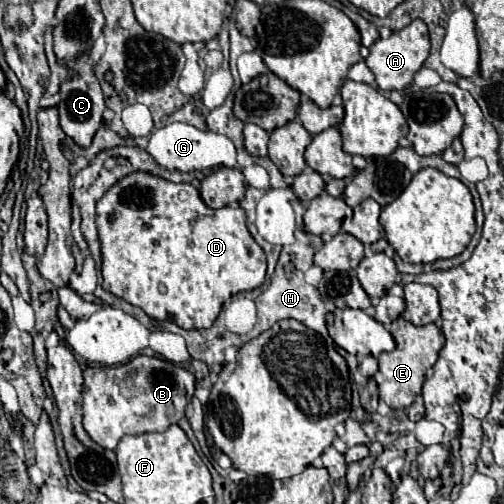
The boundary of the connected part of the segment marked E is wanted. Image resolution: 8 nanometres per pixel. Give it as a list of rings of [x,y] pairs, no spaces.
[[[403,317],[395,319],[391,323],[389,331],[391,331],[397,347],[391,353],[381,353],[379,355],[379,371],[375,373],[373,379],[379,385],[379,397],[389,407],[405,409],[421,393],[421,385],[423,385],[425,373],[427,373],[427,365],[435,365],[435,361],[439,357],[439,351],[443,349],[445,337],[443,337],[443,331],[433,323],[423,325],[423,327],[415,327],[413,323],[405,321]]]

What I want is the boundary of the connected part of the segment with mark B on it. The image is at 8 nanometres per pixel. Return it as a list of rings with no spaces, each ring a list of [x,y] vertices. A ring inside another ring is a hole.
[[[147,355],[117,367],[87,367],[83,379],[83,427],[105,449],[115,449],[125,435],[159,433],[179,423],[195,393],[195,377],[185,367]]]

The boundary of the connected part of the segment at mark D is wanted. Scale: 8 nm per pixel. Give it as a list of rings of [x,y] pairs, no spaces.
[[[135,171],[127,177],[123,177],[121,181],[117,181],[99,201],[97,201],[97,229],[99,229],[99,241],[101,241],[101,273],[103,273],[103,289],[141,307],[151,319],[155,321],[173,321],[179,323],[179,327],[183,329],[207,329],[215,323],[217,315],[221,313],[221,305],[235,293],[241,291],[253,291],[255,287],[259,287],[265,281],[265,271],[267,271],[267,263],[265,263],[265,253],[263,249],[255,243],[255,239],[249,235],[247,231],[247,223],[245,223],[245,211],[241,207],[233,209],[233,207],[221,207],[221,209],[209,209],[203,199],[199,197],[199,191],[191,185],[191,183],[171,183],[165,179],[157,179],[151,173],[143,173],[143,171]]]

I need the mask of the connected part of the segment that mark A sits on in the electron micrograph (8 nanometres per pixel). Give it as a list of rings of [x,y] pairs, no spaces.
[[[415,19],[411,25],[393,31],[391,37],[379,39],[369,47],[369,57],[365,59],[367,67],[375,75],[375,83],[381,91],[403,91],[413,83],[413,75],[423,67],[425,59],[429,57],[429,33],[427,25],[421,19]]]

